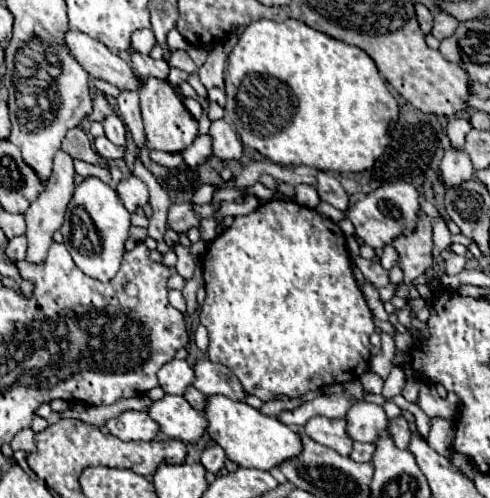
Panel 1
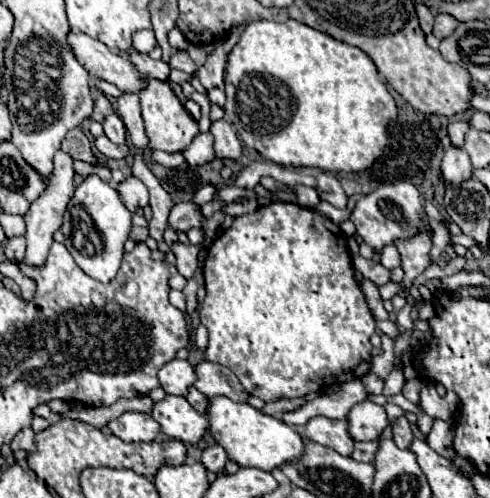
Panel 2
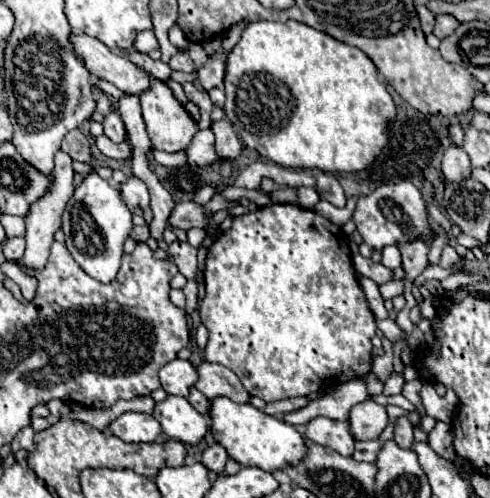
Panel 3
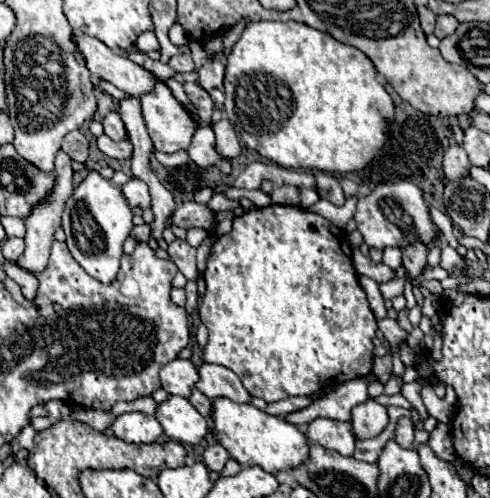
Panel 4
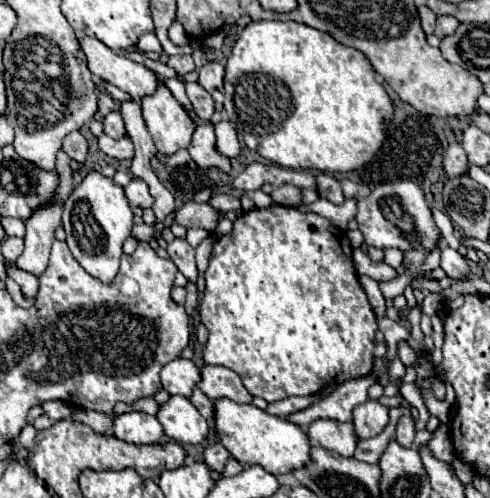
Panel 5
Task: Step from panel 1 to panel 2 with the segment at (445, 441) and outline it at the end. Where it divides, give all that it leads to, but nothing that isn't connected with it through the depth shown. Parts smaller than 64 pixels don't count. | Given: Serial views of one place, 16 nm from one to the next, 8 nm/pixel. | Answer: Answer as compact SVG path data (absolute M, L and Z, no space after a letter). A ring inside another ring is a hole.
M436 420L434 428L428 434L428 446L434 452L438 452L440 456L444 456L448 460L454 460L456 452L452 448L452 426L444 420Z

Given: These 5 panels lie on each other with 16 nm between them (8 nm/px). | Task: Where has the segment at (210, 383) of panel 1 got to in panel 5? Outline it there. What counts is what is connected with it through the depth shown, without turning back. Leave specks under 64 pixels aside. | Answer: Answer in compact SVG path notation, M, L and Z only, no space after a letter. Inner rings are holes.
M204 366L198 388L210 398L230 398L234 402L252 402L252 394L244 388L240 376L224 366Z

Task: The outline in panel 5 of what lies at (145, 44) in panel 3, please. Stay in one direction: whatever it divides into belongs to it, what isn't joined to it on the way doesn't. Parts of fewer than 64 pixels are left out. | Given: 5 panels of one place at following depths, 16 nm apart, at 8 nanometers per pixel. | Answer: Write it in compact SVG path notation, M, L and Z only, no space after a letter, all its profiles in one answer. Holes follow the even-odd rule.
M152 32L140 36L140 40L138 40L138 48L144 50L144 52L158 52L158 54L160 54L160 42L158 42L156 34L152 34Z

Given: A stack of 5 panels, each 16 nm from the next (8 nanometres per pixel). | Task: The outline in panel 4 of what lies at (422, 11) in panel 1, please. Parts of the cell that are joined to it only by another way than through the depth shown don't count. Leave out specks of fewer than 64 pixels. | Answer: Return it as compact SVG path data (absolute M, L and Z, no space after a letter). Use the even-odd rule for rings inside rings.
M418 6L418 16L422 22L422 30L424 34L432 34L434 32L434 22L436 22L436 14L432 10L428 10L426 6Z

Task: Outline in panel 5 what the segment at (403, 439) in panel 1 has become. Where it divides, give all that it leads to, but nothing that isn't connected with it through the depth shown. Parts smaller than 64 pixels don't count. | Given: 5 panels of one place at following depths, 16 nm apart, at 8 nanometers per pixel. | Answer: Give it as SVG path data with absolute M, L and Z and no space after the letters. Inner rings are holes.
M410 414L400 416L398 424L396 424L396 442L404 448L410 448L416 436L416 428L414 428L414 418Z

